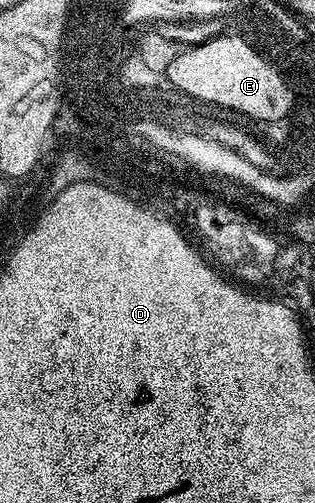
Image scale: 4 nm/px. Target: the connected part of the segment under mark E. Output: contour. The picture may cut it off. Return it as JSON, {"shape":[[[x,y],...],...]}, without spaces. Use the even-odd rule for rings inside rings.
{"shape":[[[217,37],[191,45],[170,62],[165,75],[177,90],[198,99],[199,103],[223,106],[226,112],[242,110],[257,118],[278,118],[278,114],[286,111],[286,86],[278,82],[278,74],[262,58],[254,58],[251,50],[246,50],[243,42],[221,42]]]}

